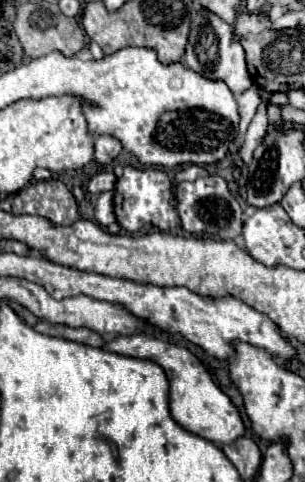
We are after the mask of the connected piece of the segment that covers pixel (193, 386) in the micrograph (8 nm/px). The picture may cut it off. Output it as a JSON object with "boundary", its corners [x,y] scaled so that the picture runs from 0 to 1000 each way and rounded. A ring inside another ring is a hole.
{"boundary":[[[436,693],[436,697],[384,697],[364,710],[344,710],[338,722],[357,730],[377,730],[377,734],[515,751],[534,763],[548,788],[554,788],[554,801],[561,801],[561,817],[554,817],[561,863],[607,892],[620,892],[672,913],[692,913],[705,921],[751,921],[770,909],[797,905],[803,884],[784,863],[784,851],[757,838],[751,822],[738,822],[711,805],[711,797],[692,788],[685,772],[666,763],[666,755],[646,747],[646,739],[633,739],[607,718],[580,718],[580,714],[521,705],[508,697],[482,697],[482,693]]]}

